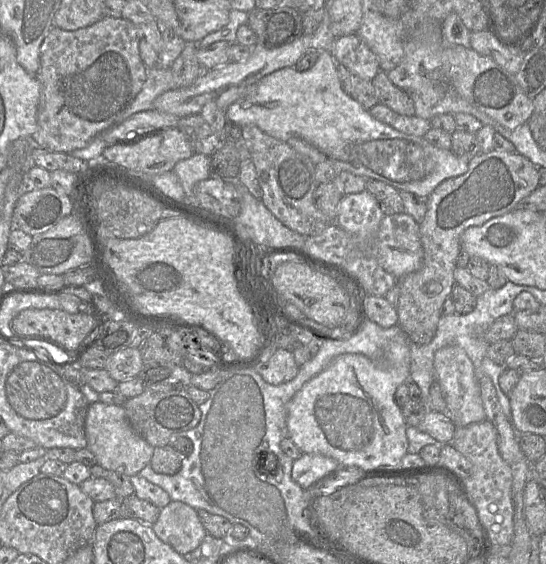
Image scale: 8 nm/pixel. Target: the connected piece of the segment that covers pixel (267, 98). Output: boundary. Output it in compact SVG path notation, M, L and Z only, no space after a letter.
M325 50L318 51L318 60L310 69L299 72L295 67L284 67L247 87L244 95L228 107L225 113L227 120L240 127L257 126L266 134L286 142L298 153L310 158L315 165L329 161L336 170L336 176L340 171L348 171L365 179L382 181L399 191L408 191L422 198L427 198L446 179L467 172L470 161L468 158L461 158L450 149L433 145L424 137L402 133L391 125L374 119L368 110L343 90L332 54Z

